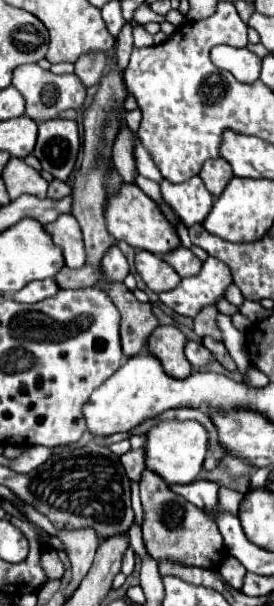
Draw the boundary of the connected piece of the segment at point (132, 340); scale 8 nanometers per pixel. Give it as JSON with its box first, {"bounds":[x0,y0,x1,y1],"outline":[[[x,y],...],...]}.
{"bounds":[105,283,159,357],"outline":[[[105,283],[105,291],[121,313],[121,345],[127,357],[143,353],[147,339],[159,325],[149,303],[139,303],[123,283]]]}

